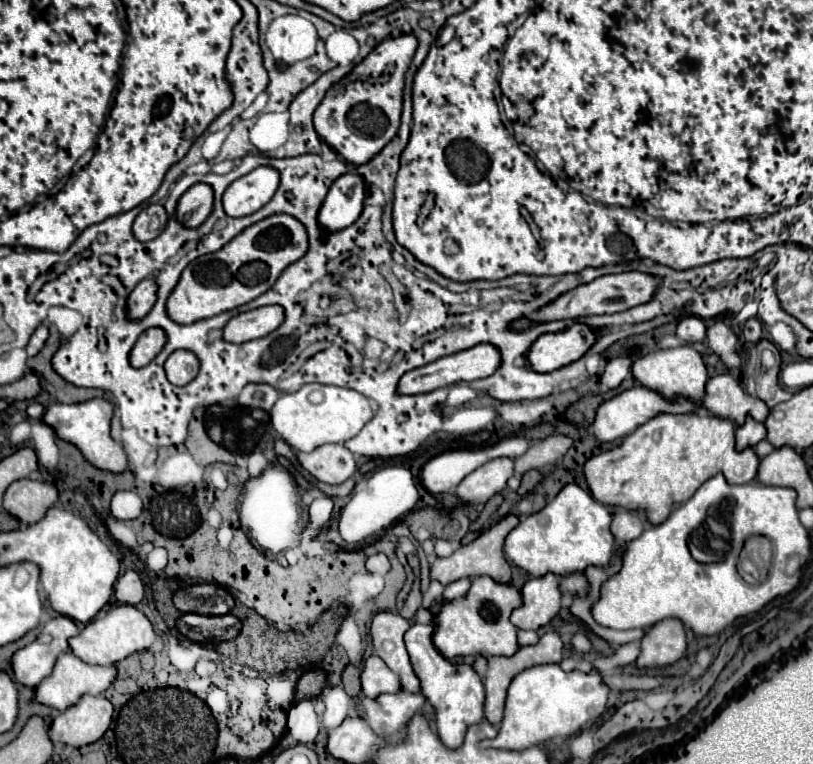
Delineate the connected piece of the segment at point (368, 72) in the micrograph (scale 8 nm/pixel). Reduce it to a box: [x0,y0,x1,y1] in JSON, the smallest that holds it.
[313,35,417,165]

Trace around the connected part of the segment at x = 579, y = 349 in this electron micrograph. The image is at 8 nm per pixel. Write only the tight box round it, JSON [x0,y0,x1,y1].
[525,323,597,373]

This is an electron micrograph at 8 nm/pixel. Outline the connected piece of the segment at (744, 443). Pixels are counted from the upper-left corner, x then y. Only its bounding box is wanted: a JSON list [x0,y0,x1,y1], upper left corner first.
[735,417,767,451]

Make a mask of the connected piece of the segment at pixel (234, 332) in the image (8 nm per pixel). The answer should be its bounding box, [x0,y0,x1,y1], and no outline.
[223,305,285,343]

